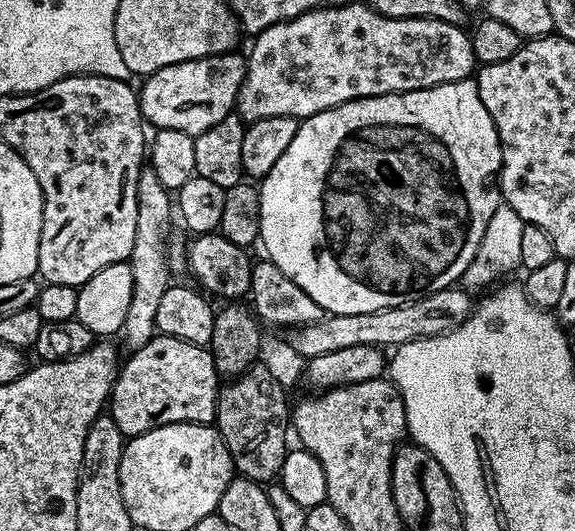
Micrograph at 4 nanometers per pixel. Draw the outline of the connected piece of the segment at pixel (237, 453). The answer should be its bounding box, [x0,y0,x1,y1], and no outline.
[214,364,290,483]

